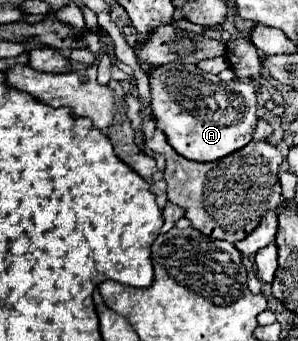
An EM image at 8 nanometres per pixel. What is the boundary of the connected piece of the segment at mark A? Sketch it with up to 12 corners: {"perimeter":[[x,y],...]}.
{"perimeter":[[156,66],[152,112],[168,144],[212,162],[256,130],[250,82]]}

